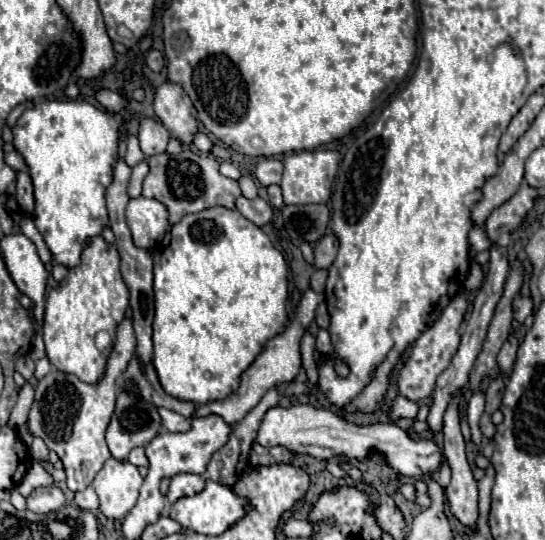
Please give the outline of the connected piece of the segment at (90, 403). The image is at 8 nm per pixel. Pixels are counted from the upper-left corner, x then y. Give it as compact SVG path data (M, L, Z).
M124 319L118 325L116 343L108 357L106 375L100 383L88 385L88 383L82 383L76 375L68 375L58 369L52 369L42 381L38 381L36 399L28 415L30 429L34 435L42 437L48 449L56 451L58 457L62 459L64 471L66 471L66 483L70 491L86 489L94 481L94 475L112 457L106 445L106 429L114 413L116 381L120 373L128 367L134 355L134 349L136 349L136 337L132 331L132 321Z

